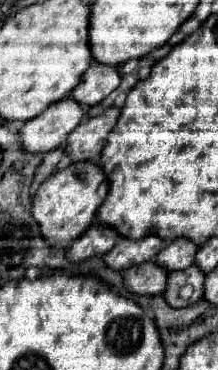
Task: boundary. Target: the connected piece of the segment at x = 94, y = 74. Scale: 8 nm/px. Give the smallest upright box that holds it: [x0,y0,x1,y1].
[71,63,121,107]

